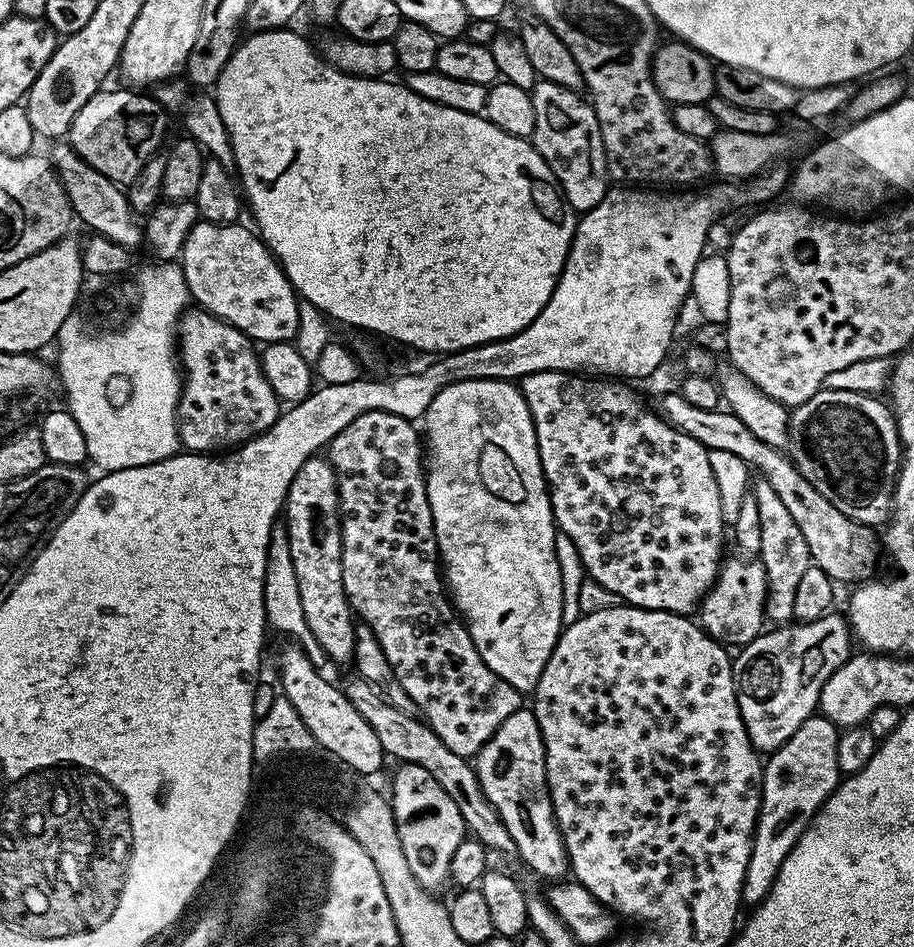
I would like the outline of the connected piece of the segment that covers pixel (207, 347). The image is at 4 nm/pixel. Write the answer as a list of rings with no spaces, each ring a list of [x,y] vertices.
[[[185,311],[178,325],[182,395],[176,407],[176,429],[187,451],[220,454],[269,432],[280,417],[282,401],[274,394],[260,365],[261,353],[248,335],[211,312],[192,311]]]

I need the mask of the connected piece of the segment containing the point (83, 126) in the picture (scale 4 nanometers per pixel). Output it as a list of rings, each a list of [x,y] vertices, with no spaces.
[[[101,90],[78,110],[66,137],[70,144],[94,170],[112,179],[118,185],[127,186],[142,170],[145,162],[161,151],[164,131],[168,128],[169,113],[151,95],[139,96],[139,91],[108,92]]]

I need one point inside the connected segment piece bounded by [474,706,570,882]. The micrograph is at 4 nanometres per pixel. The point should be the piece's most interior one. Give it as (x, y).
(511, 769)

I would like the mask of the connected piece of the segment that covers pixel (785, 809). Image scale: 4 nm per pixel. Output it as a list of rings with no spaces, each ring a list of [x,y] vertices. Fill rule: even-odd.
[[[813,714],[782,747],[767,757],[764,764],[764,789],[760,792],[760,816],[752,836],[752,853],[744,879],[743,903],[755,906],[776,880],[778,870],[798,842],[798,838],[816,817],[816,811],[828,801],[829,794],[842,779],[838,766],[838,738],[835,724],[819,714]]]

